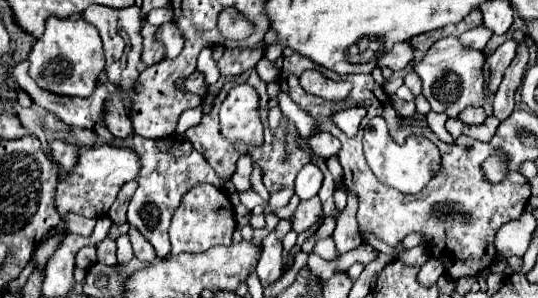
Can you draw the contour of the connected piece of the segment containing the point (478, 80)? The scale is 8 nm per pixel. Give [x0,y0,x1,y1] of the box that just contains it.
[413,36,485,118]

